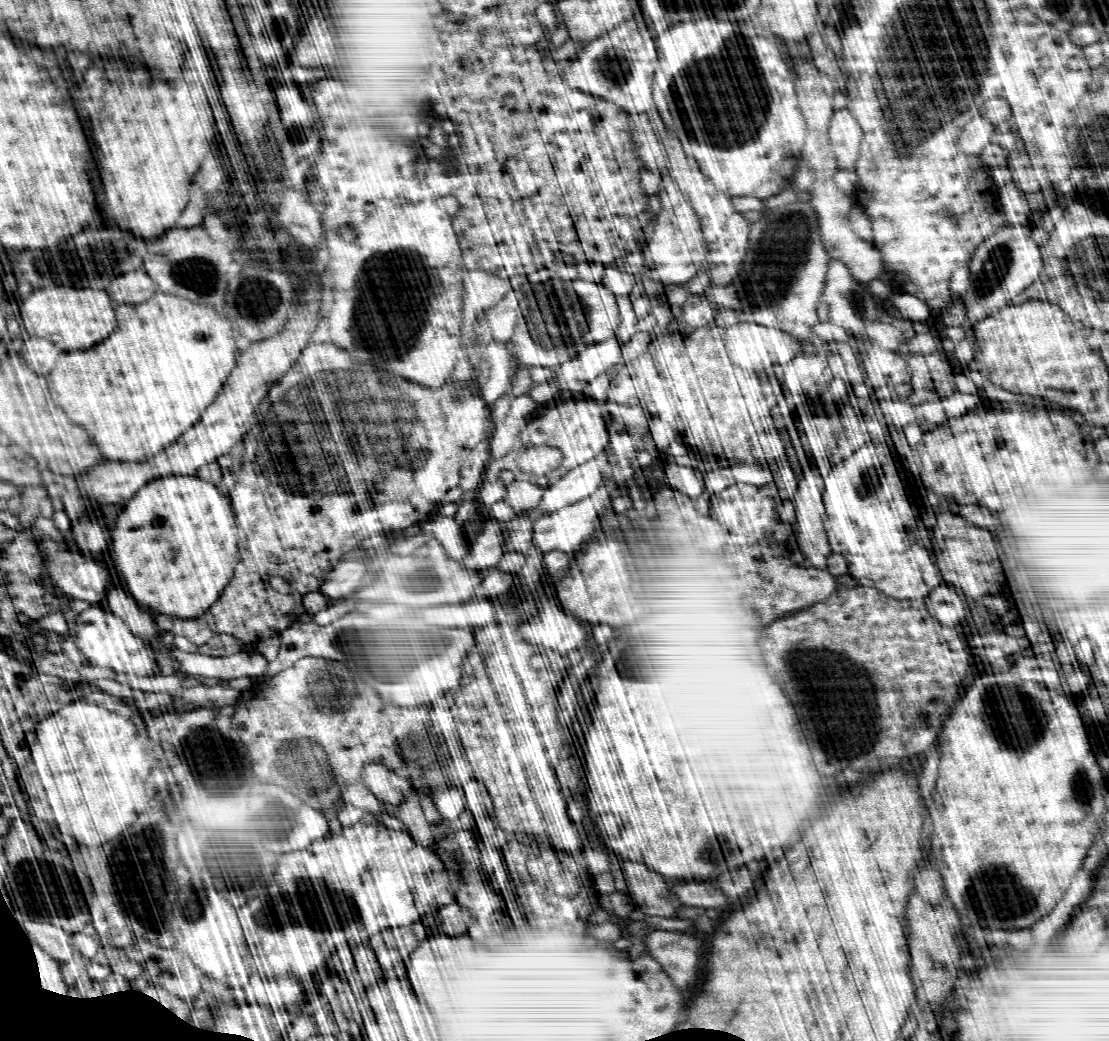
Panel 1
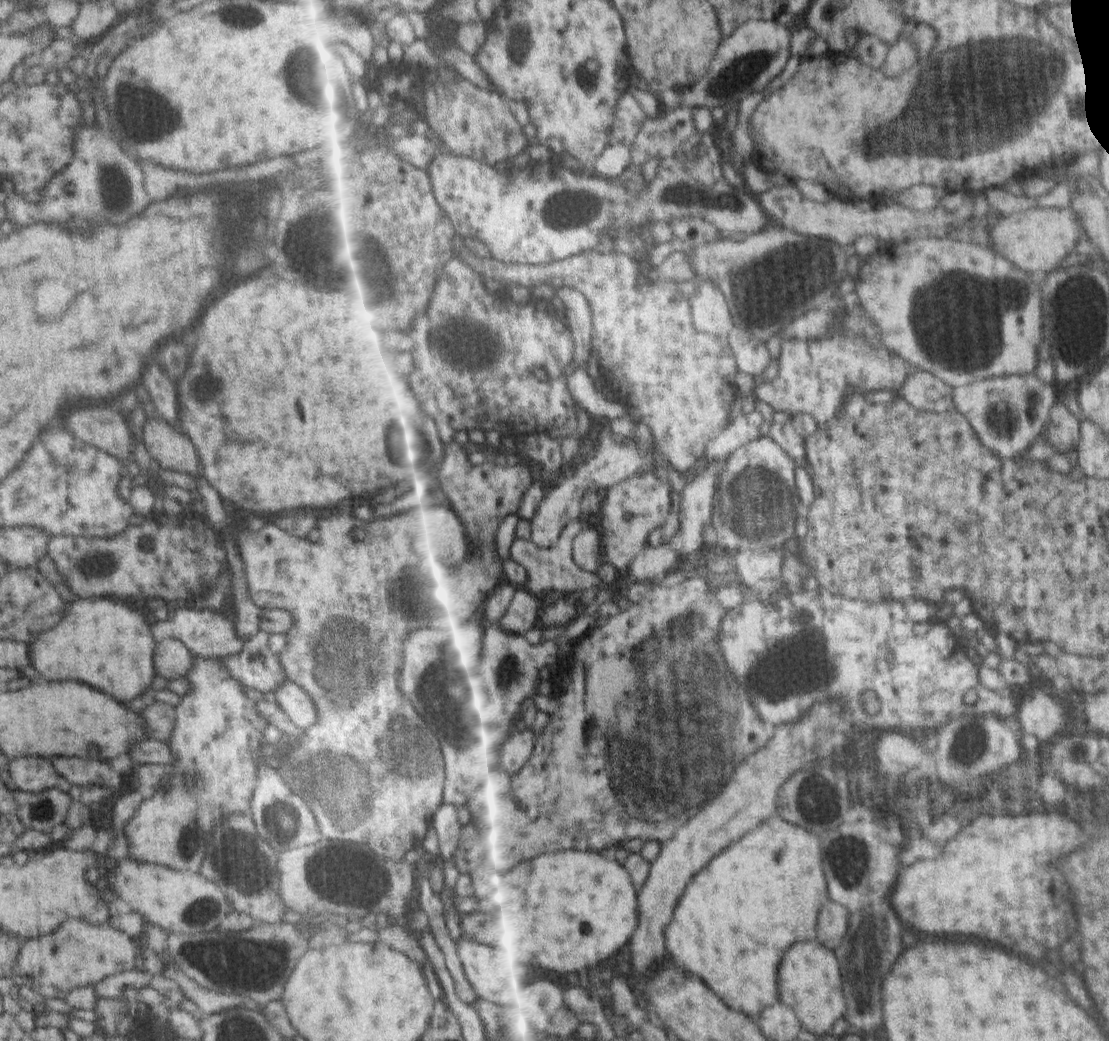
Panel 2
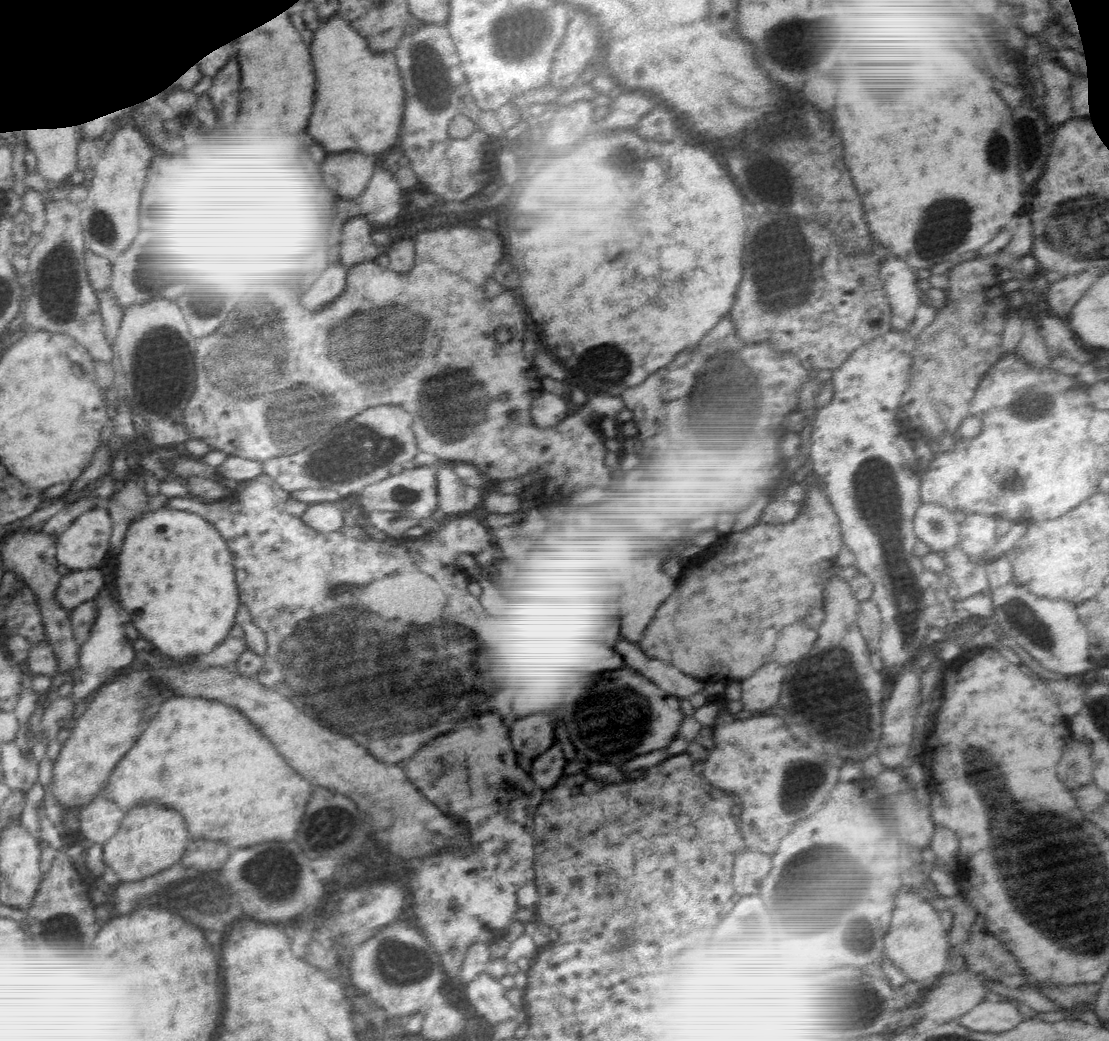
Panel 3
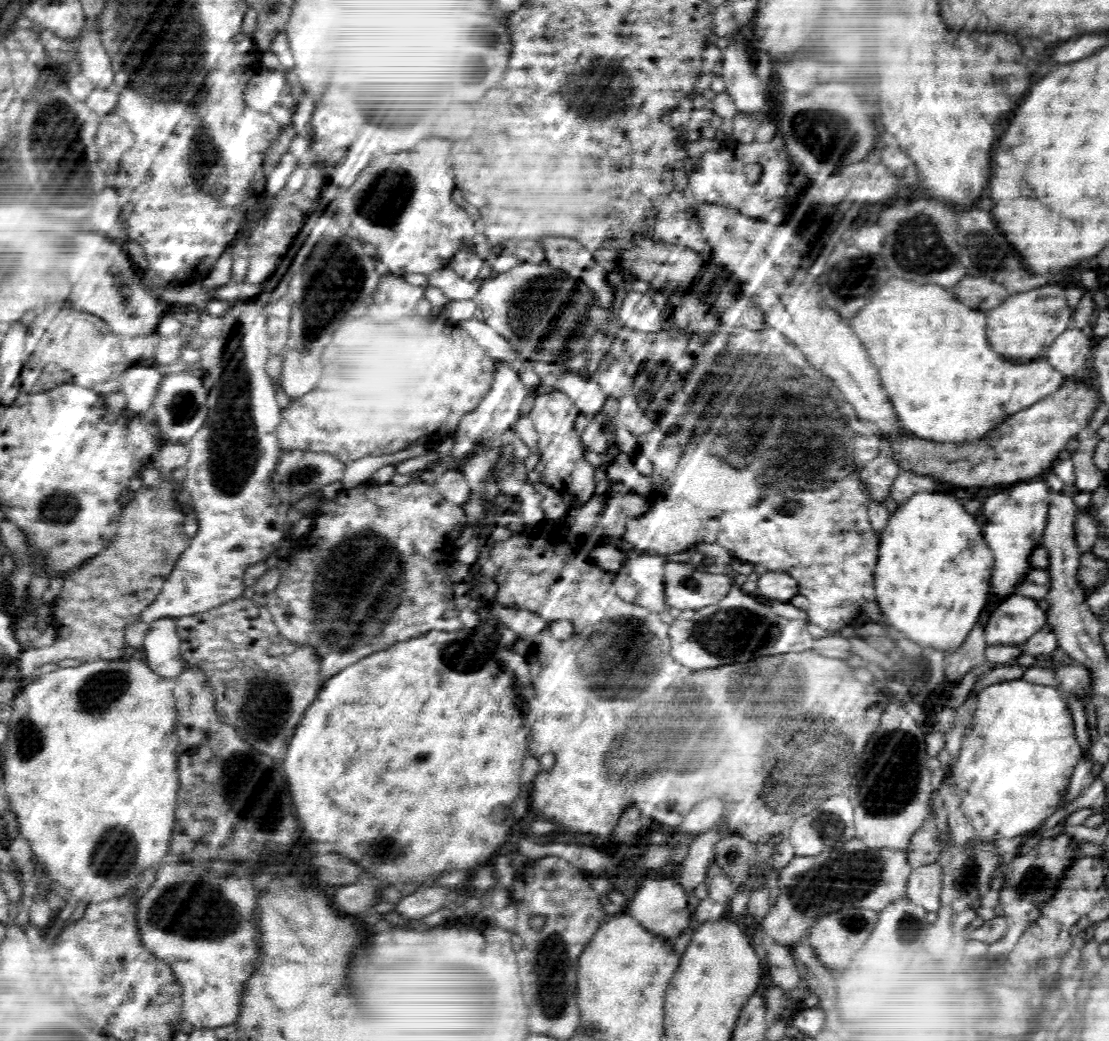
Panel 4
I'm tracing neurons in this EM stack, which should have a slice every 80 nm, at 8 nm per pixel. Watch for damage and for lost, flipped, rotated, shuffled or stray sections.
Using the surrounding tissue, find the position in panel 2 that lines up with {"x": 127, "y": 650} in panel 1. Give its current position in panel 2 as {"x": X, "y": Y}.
{"x": 472, "y": 951}

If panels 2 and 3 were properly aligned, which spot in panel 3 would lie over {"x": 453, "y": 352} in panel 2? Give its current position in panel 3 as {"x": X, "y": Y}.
{"x": 712, "y": 392}

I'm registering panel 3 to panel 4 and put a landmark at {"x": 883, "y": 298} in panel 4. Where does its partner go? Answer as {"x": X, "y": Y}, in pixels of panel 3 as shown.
{"x": 295, "y": 823}

